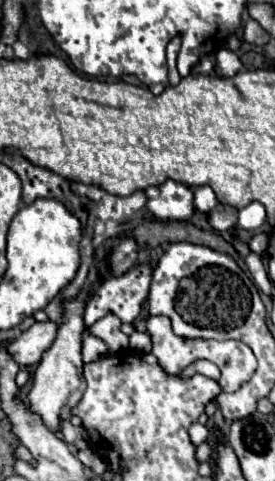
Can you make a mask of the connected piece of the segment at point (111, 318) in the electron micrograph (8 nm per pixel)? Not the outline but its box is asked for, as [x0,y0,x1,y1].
[90,314,126,350]

